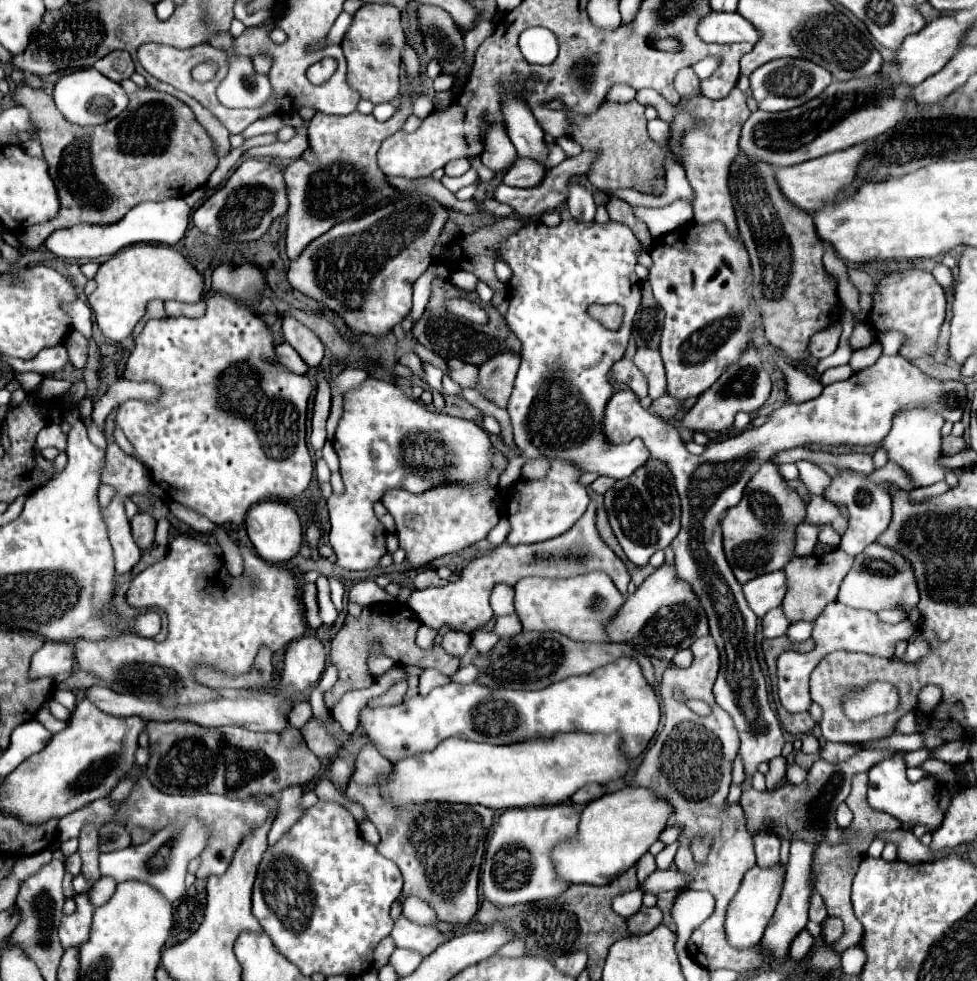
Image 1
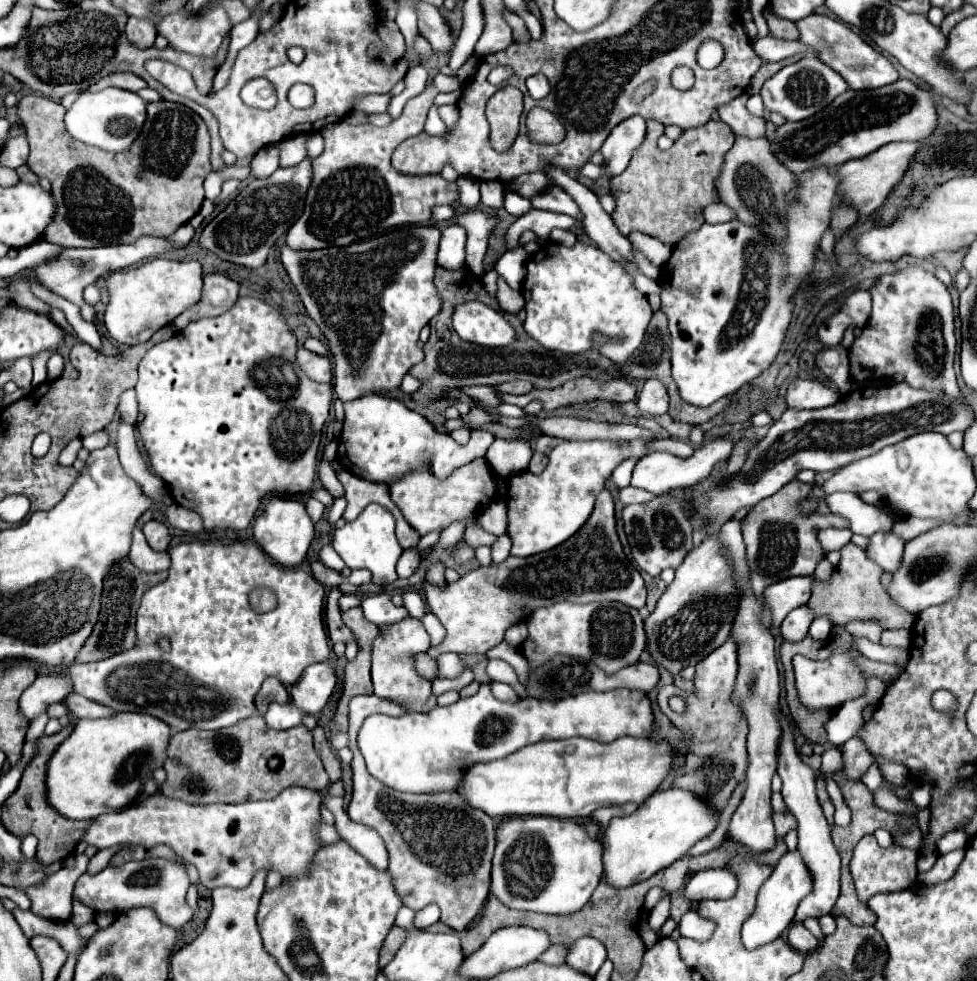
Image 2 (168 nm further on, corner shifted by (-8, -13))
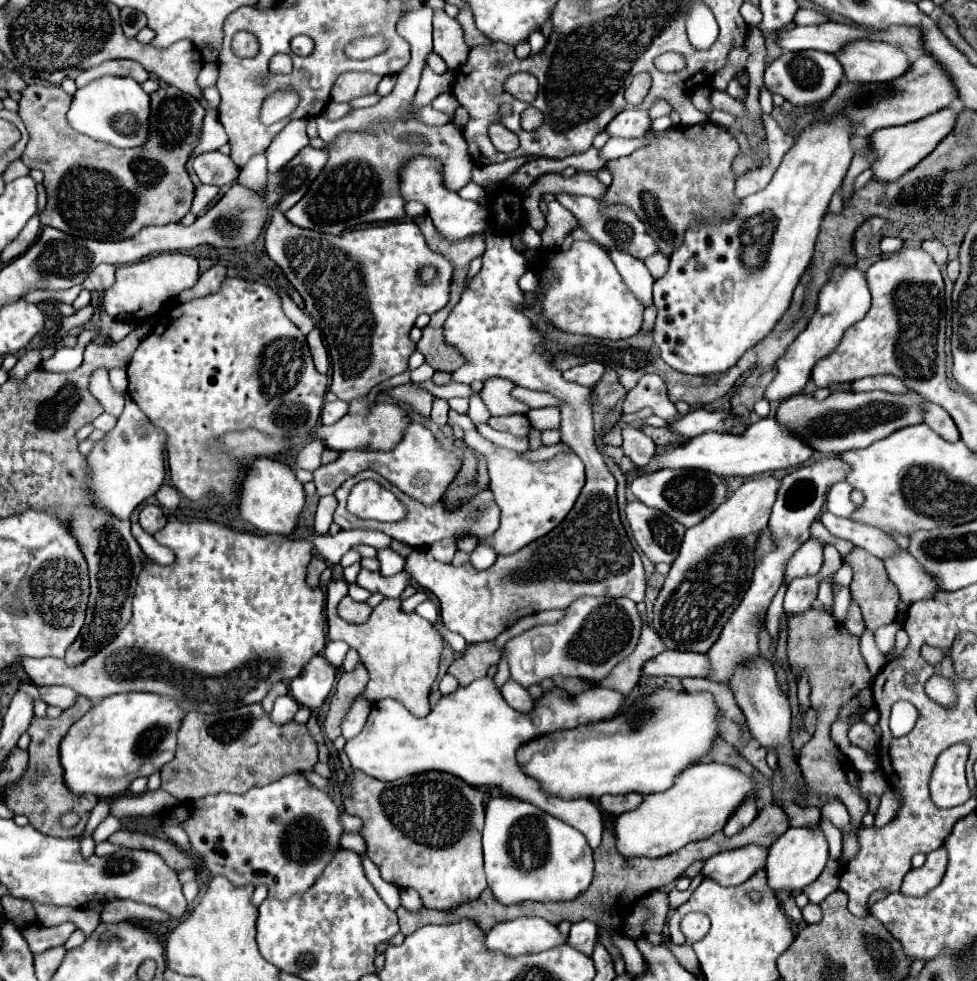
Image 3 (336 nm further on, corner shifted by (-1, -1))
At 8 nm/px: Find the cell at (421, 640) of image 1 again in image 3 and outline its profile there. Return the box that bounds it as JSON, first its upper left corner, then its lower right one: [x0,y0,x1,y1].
[326,579,442,716]

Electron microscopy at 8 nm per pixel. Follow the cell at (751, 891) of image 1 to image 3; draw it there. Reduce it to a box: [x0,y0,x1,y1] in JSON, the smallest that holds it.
[766,824,828,892]

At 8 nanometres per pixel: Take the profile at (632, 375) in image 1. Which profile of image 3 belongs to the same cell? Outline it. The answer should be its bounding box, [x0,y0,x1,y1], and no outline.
[564,362,604,388]

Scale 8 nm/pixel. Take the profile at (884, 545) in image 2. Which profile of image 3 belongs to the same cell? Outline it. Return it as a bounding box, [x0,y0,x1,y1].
[884,550,940,606]

